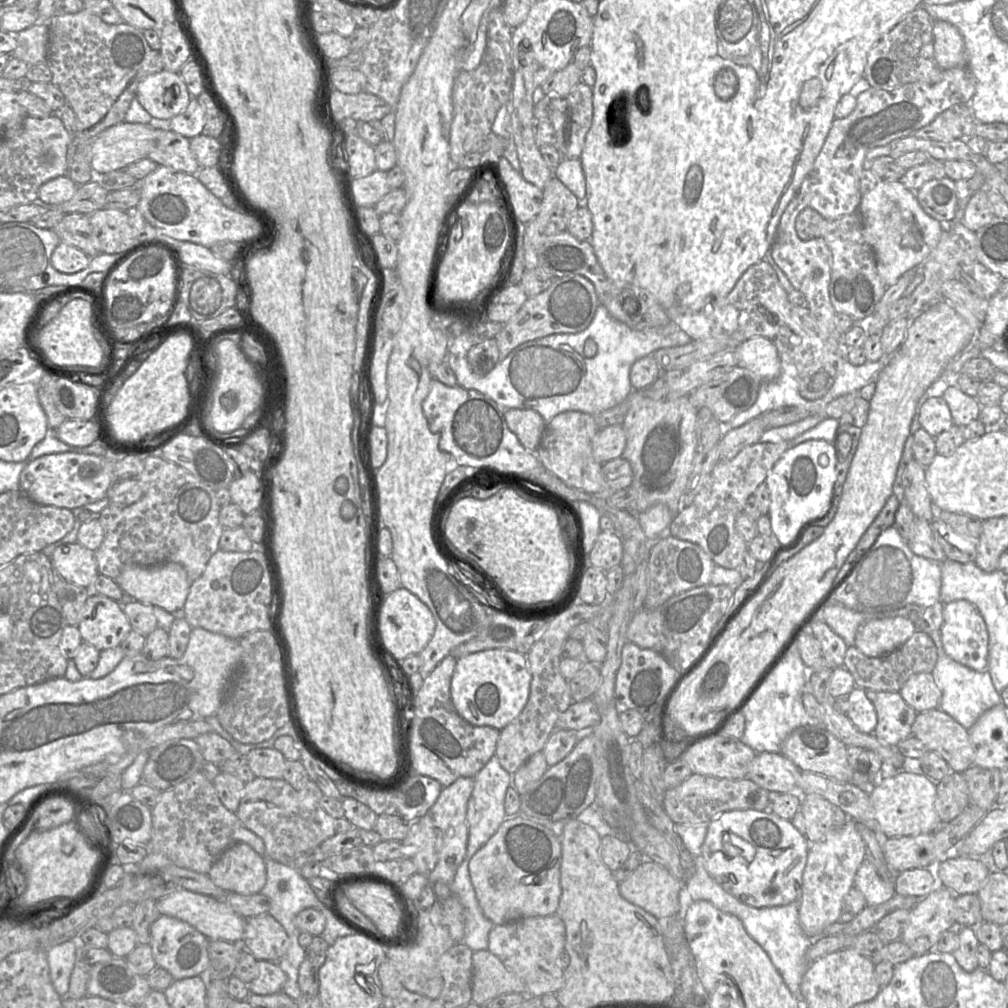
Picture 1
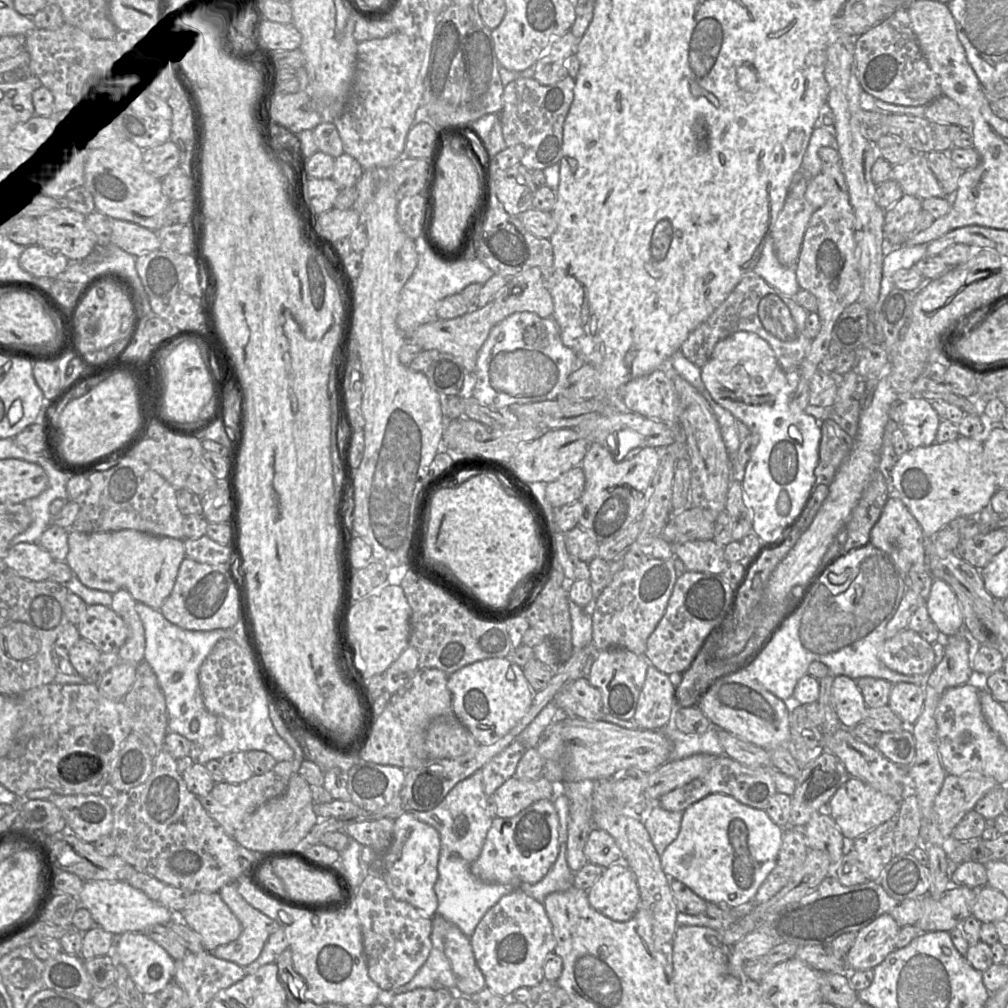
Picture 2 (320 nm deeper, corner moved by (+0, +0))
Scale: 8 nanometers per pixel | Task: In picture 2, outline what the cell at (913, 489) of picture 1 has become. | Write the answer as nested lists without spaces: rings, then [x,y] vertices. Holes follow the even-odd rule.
[[[890,496],[881,515],[870,531],[870,543],[885,552],[903,574],[916,564],[926,565],[925,535],[907,506],[897,496]]]

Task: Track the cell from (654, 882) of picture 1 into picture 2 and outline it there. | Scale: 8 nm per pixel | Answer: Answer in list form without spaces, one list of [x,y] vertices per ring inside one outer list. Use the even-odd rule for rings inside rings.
[[[624,862],[604,868],[587,896],[595,910],[614,921],[628,921],[639,909],[639,887],[634,873]]]

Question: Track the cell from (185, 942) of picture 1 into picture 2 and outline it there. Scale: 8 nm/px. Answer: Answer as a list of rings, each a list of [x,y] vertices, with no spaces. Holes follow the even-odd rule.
[[[123,933],[116,937],[110,953],[116,963],[127,969],[138,989],[146,996],[155,996],[173,980],[176,961],[144,933]]]

